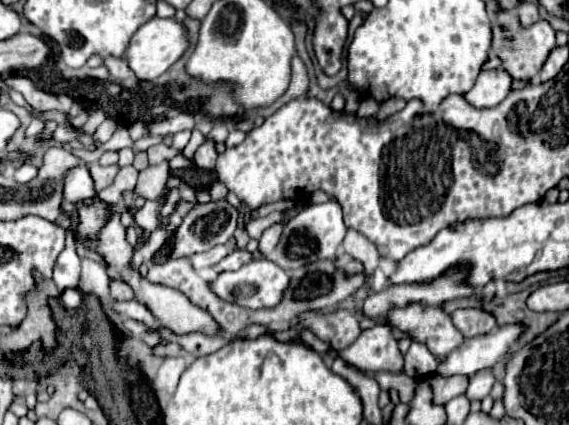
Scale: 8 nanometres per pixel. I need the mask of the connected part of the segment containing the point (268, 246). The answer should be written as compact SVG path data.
M276 223L276 225L268 227L268 229L262 233L260 241L258 241L258 251L260 251L264 257L268 257L268 255L274 251L280 235L282 235L282 223Z

